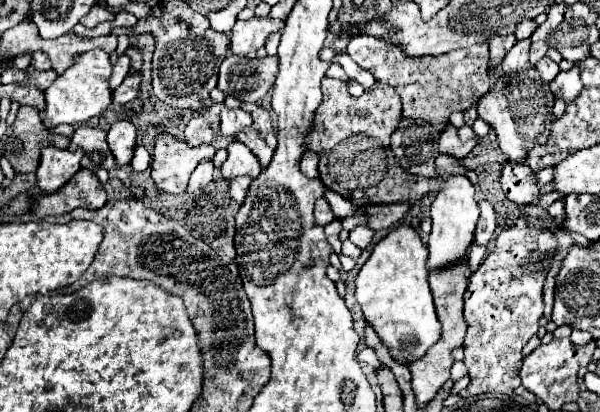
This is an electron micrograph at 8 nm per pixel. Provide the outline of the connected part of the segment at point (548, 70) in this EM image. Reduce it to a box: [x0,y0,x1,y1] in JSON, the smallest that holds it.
[537,57,559,83]

